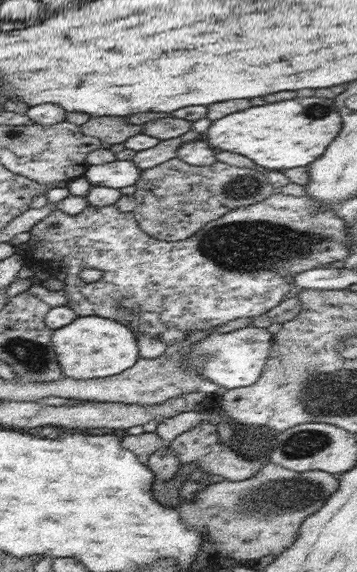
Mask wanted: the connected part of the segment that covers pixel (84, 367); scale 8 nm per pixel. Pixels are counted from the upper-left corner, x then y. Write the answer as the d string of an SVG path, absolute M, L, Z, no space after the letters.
M92 314L78 317L70 325L53 330L51 344L64 375L74 379L110 377L132 367L140 357L139 347L135 332L124 325L115 319Z

